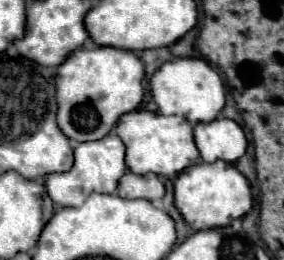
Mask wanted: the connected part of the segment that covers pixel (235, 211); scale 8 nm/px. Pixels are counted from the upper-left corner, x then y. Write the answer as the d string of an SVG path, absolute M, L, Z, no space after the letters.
M197 163L179 173L175 181L175 207L193 231L225 227L233 219L247 215L253 207L253 197L247 179L231 163Z

